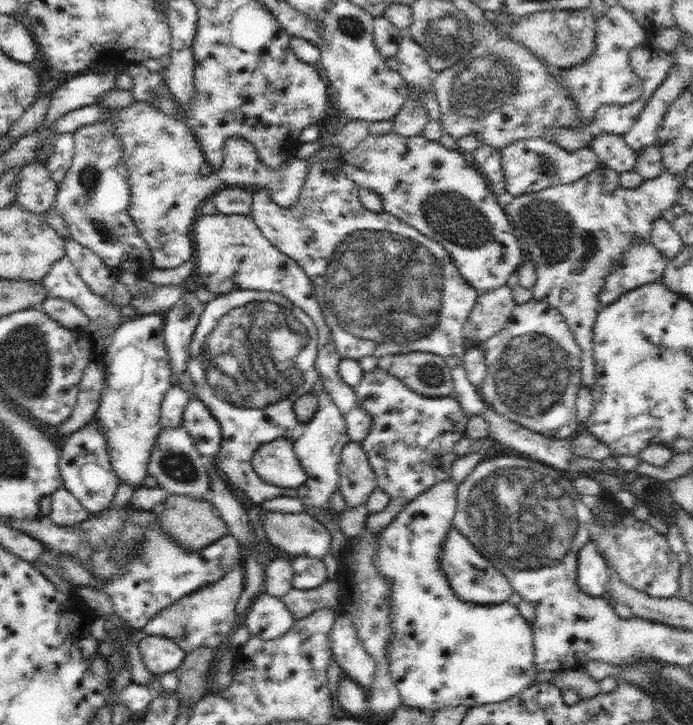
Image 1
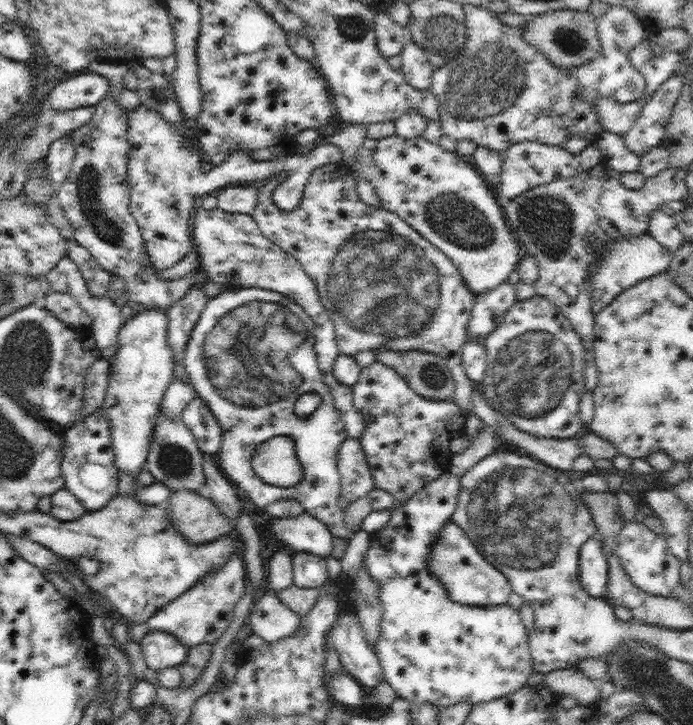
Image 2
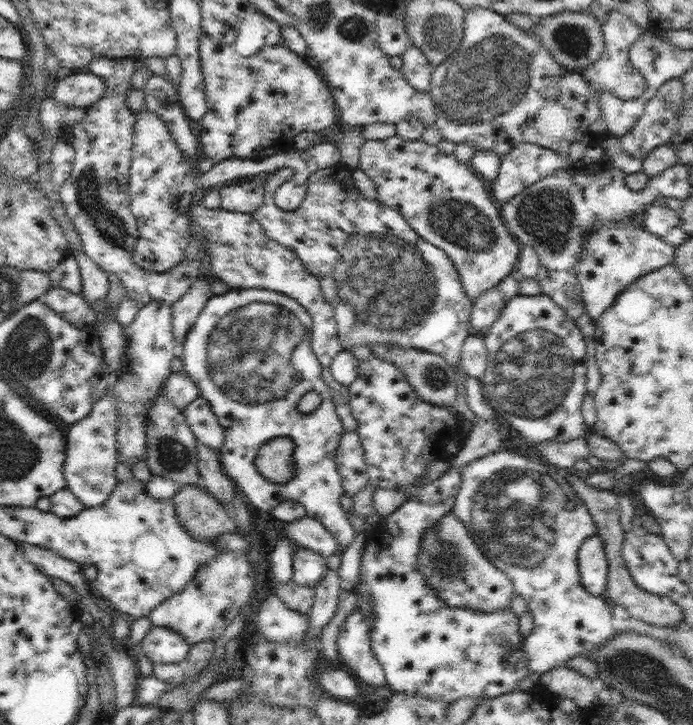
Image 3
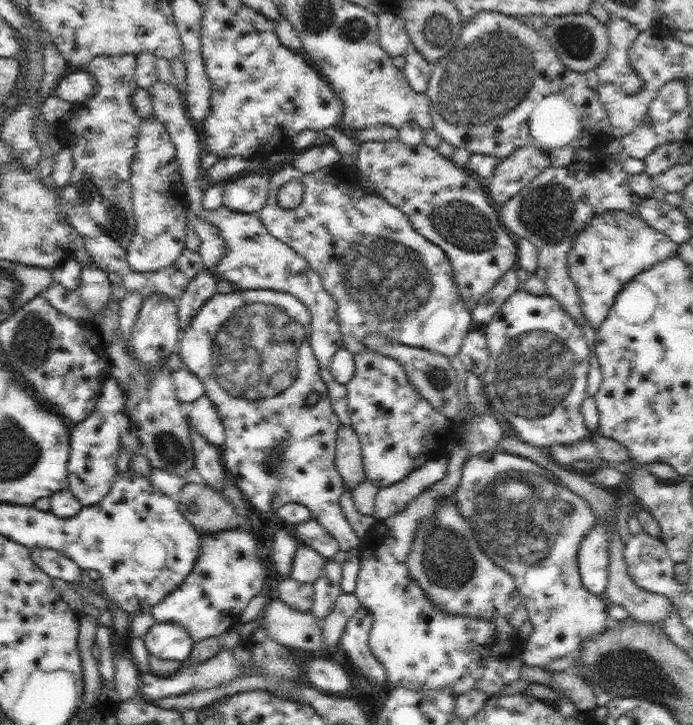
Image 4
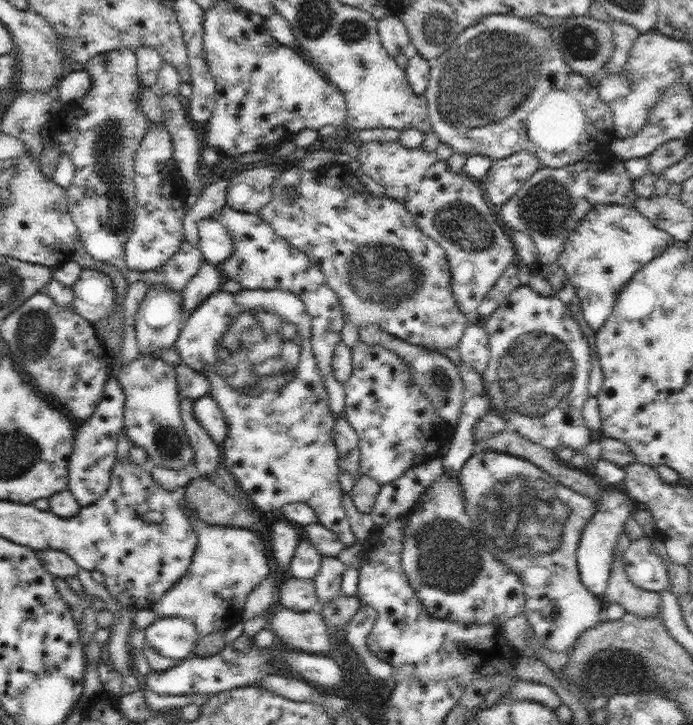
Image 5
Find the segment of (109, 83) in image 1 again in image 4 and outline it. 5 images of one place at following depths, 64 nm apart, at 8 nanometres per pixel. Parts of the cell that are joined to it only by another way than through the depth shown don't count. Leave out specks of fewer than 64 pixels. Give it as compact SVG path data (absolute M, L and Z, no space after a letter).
M85 70L74 73L67 71L54 89L56 97L79 106L80 103L93 98L99 84L94 76Z

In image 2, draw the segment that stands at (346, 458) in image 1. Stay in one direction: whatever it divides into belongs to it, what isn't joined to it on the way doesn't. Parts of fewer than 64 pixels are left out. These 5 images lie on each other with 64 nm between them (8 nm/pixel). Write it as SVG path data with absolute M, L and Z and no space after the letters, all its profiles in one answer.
M346 437L338 451L337 469L341 477L341 495L348 504L369 495L375 488L360 439Z

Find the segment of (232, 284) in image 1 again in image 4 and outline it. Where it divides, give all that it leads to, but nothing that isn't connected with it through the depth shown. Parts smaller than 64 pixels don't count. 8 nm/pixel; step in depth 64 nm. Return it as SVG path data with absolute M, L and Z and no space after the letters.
M154 81L149 88L152 97L152 108L155 117L164 123L169 133L171 142L176 149L179 160L179 171L182 182L187 190L186 197L189 200L187 210L198 215L205 222L217 226L218 234L224 239L227 250L221 259L215 264L213 270L217 278L222 278L234 284L236 288L252 288L252 290L269 289L283 291L302 301L311 314L310 344L318 359L321 377L326 383L331 405L341 424L351 426L351 418L348 412L347 388L333 378L331 373L332 358L336 351L343 346L343 336L340 332L339 318L337 315L338 303L334 297L324 289L322 279L314 272L306 262L306 259L298 254L290 245L272 236L260 217L255 213L233 212L233 209L221 206L216 210L206 210L203 207L203 198L207 183L202 174L200 157L205 151L200 147L200 138L190 123L191 117L186 113L182 102L181 91L176 86L162 81Z

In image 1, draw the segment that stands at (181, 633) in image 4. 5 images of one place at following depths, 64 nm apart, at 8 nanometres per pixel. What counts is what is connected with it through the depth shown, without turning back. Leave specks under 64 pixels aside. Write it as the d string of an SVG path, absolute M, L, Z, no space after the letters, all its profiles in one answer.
M141 635L135 643L146 668L158 677L177 670L185 657L182 648L165 636Z

